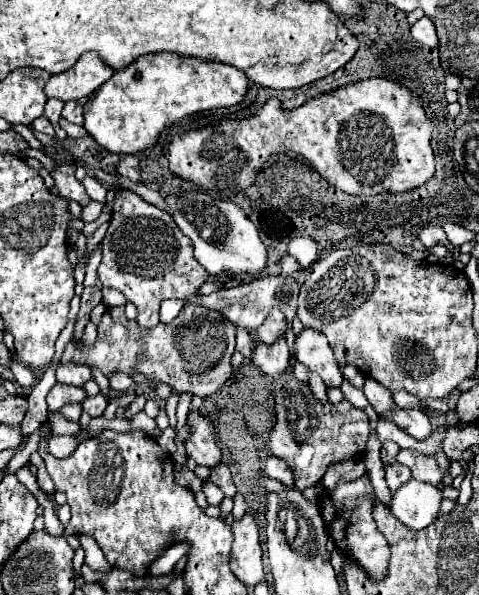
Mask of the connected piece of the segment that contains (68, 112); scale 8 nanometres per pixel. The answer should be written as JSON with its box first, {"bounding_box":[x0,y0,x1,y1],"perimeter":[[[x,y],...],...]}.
{"bounding_box":[63,101,83,125],"perimeter":[[[67,101],[63,107],[63,117],[75,125],[83,125],[83,107],[77,101]]]}

